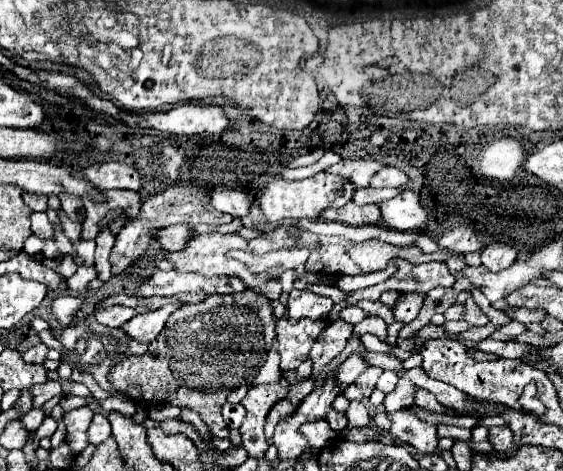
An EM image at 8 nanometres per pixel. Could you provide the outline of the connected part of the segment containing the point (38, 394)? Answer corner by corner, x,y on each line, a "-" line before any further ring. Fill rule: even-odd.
47,381
43,385
35,385
31,391
31,397
33,397
33,407
41,407
45,401
49,401
51,397
55,395
61,395
61,383
57,381

